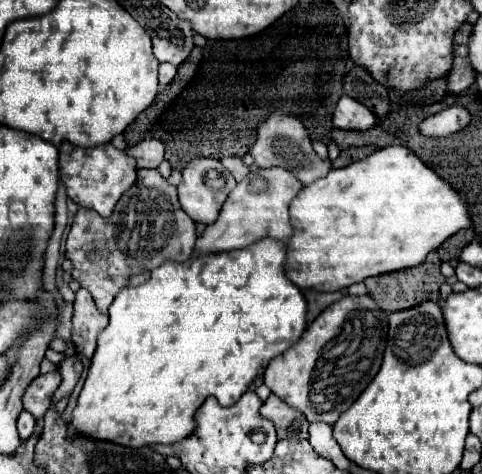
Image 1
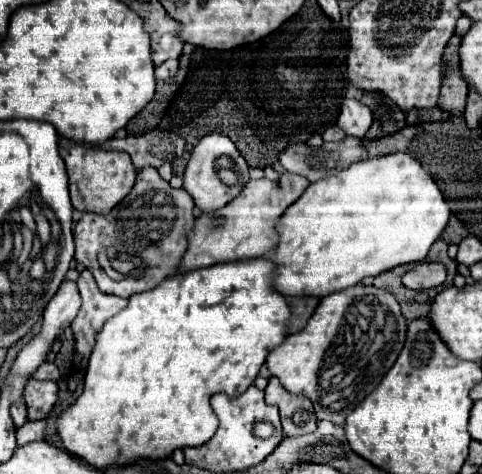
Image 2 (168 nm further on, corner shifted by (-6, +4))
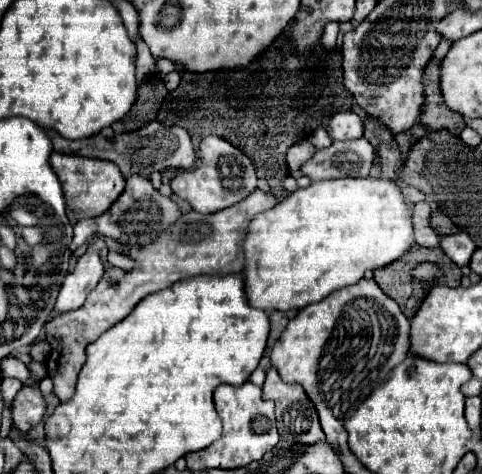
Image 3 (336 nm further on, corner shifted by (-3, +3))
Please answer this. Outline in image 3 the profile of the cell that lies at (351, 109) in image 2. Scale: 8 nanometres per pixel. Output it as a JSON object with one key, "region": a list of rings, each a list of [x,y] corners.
{"region":[[[339,112],[339,114],[335,114],[329,120],[327,132],[329,132],[331,140],[353,140],[353,138],[361,138],[363,136],[363,122],[353,112]]]}

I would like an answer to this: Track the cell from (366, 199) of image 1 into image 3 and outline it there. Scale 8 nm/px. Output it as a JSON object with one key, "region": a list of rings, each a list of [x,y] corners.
{"region":[[[343,178],[343,180],[325,180],[325,182],[313,182],[309,188],[299,188],[295,192],[291,192],[285,200],[281,200],[275,208],[267,210],[267,212],[261,212],[259,216],[255,216],[255,220],[251,220],[249,228],[247,228],[247,236],[243,240],[243,254],[245,254],[245,270],[243,270],[243,284],[245,284],[245,296],[247,296],[247,302],[253,306],[253,308],[259,308],[259,310],[265,310],[265,312],[271,312],[271,310],[281,310],[281,312],[287,312],[287,310],[299,310],[299,308],[305,308],[307,304],[313,304],[313,302],[319,302],[323,300],[325,296],[329,296],[331,292],[339,290],[339,288],[345,288],[345,286],[351,286],[351,284],[357,284],[361,278],[363,278],[363,272],[365,270],[375,270],[375,268],[381,268],[381,266],[387,266],[391,264],[393,260],[397,260],[399,256],[403,256],[411,244],[415,244],[415,234],[413,234],[413,222],[411,222],[411,214],[413,210],[407,206],[403,194],[401,194],[401,188],[397,182],[391,182],[391,180],[375,180],[375,178],[369,178],[369,180],[363,180],[363,178]]]}

